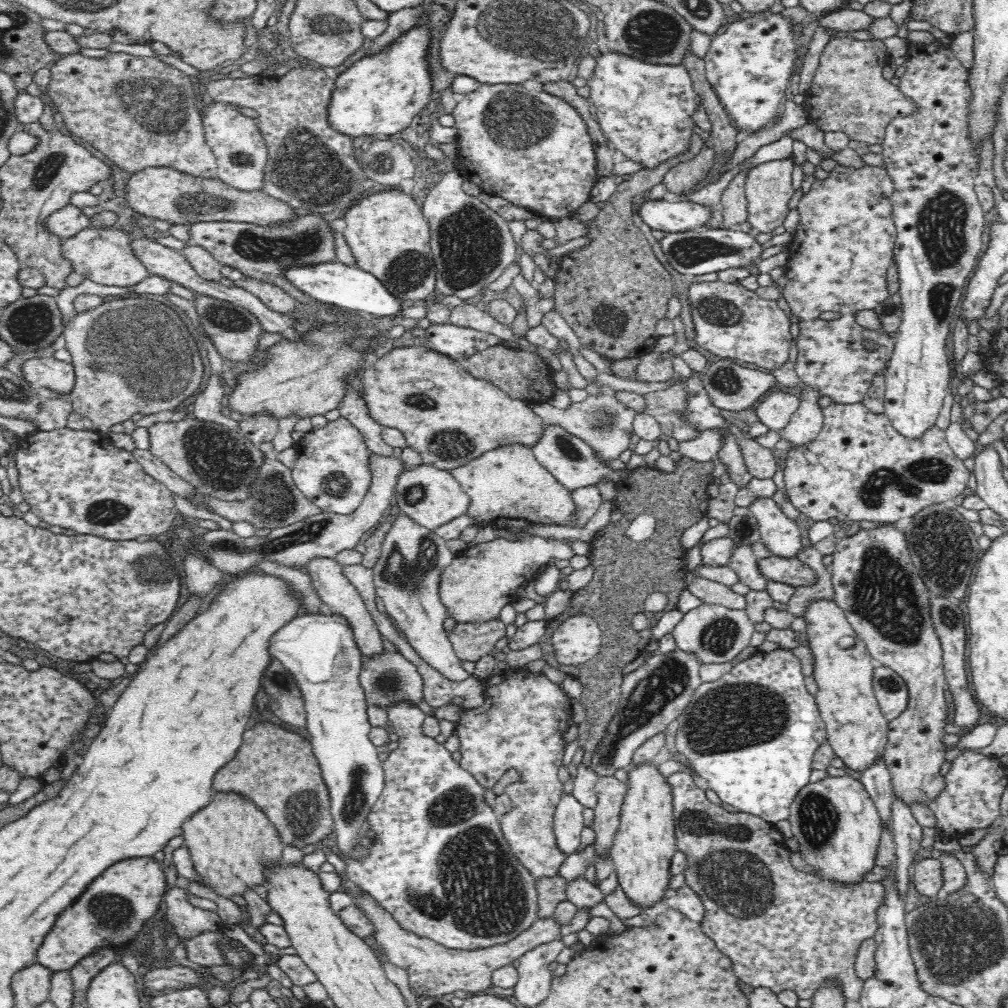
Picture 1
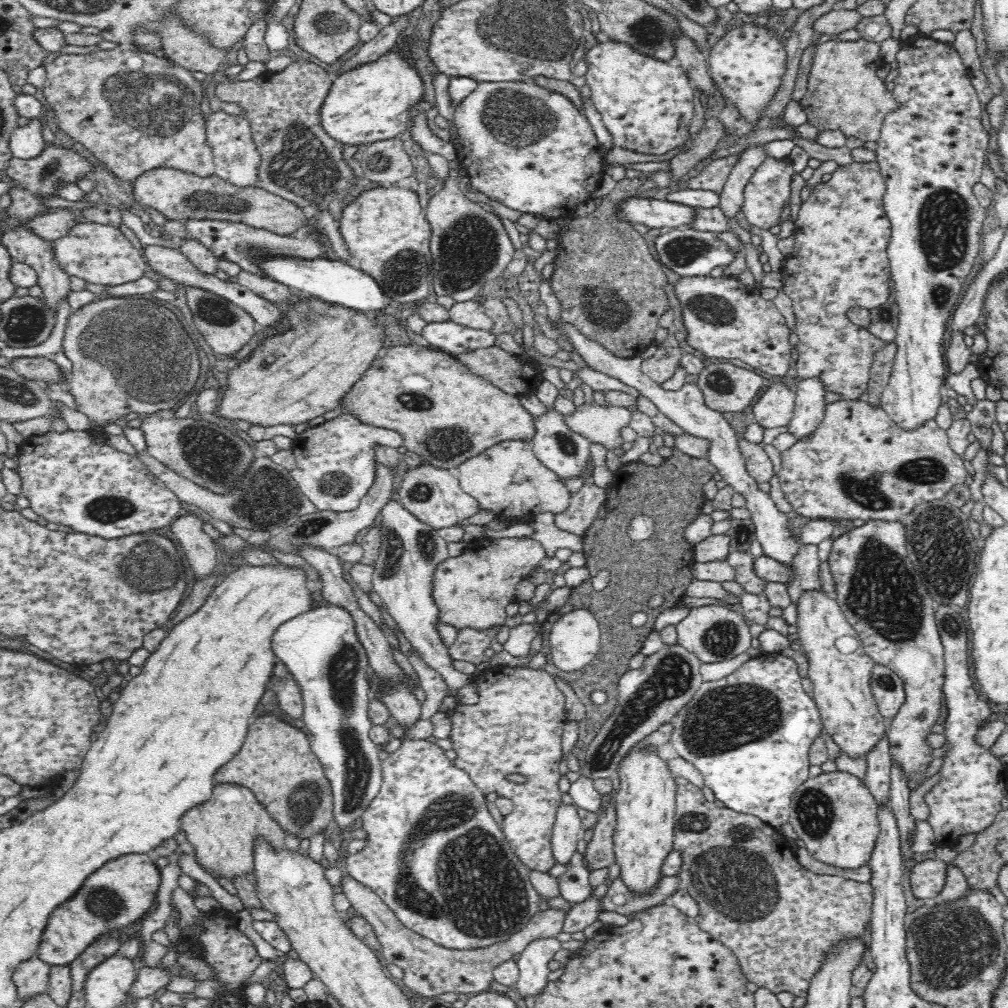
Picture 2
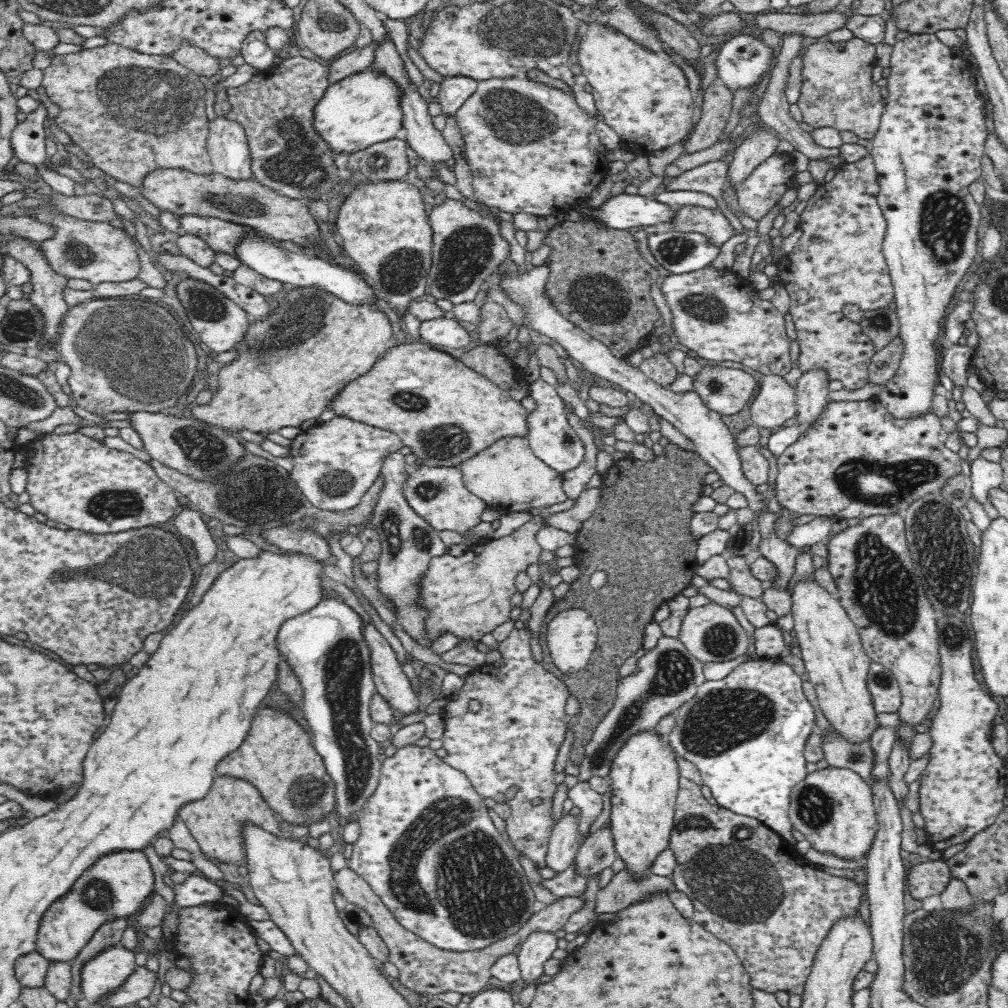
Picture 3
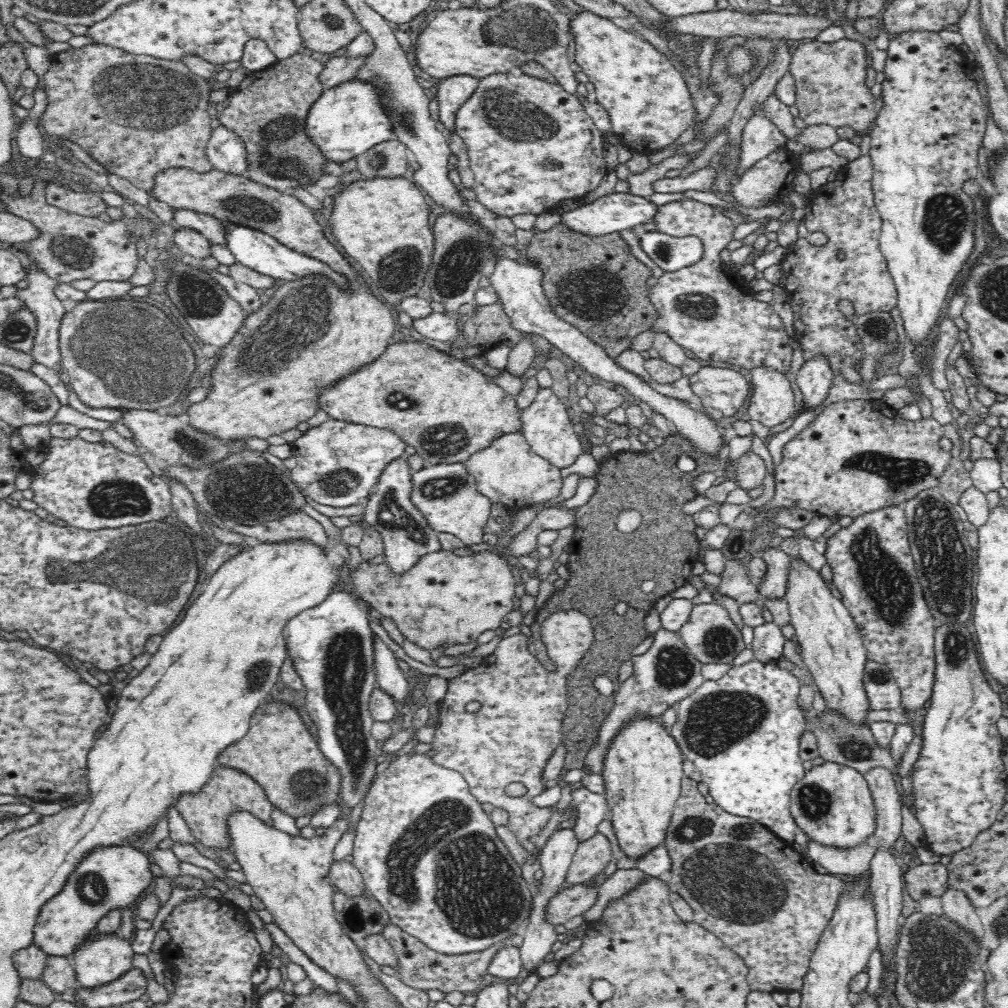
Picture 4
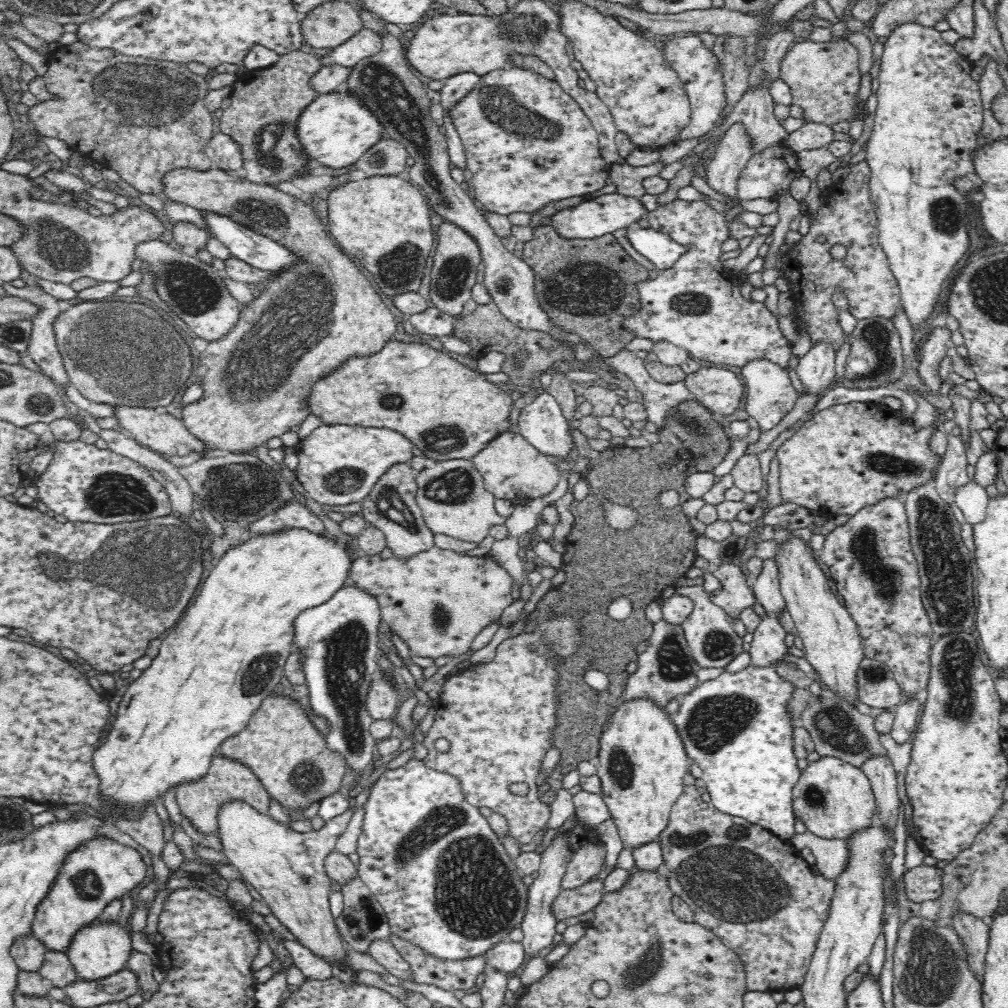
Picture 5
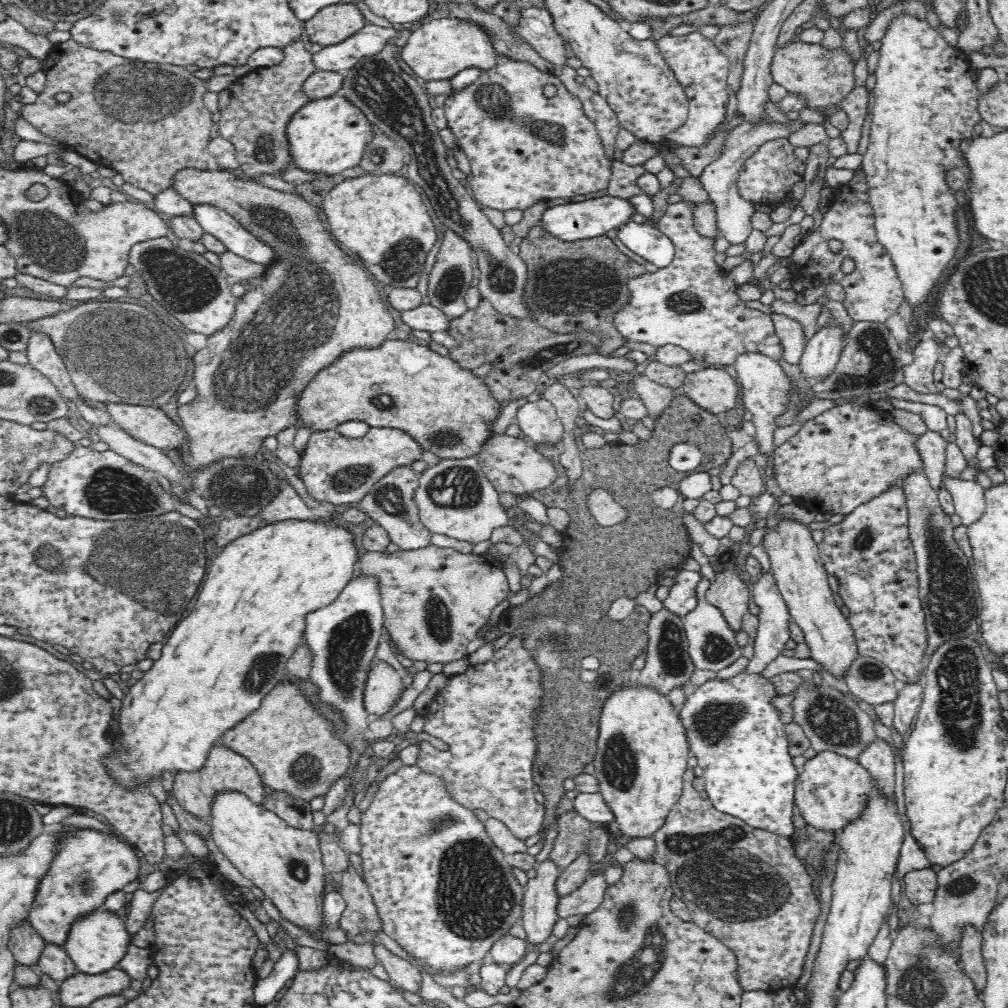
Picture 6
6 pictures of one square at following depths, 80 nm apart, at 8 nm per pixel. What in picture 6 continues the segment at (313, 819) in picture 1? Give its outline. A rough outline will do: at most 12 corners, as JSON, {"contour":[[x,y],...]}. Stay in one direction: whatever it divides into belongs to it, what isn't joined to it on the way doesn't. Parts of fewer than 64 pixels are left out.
{"contour":[[292,682],[222,736],[263,785],[312,800],[350,768]]}

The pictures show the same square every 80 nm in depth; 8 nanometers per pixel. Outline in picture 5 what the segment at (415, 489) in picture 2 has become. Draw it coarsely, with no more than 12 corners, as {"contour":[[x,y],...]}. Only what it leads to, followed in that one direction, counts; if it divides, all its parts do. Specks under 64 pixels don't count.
{"contour":[[471,459],[416,474],[426,526],[482,542],[507,518]]}

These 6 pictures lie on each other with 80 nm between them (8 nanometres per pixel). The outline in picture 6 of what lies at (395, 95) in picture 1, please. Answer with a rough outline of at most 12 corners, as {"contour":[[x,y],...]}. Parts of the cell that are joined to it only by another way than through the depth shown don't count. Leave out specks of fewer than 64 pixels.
{"contour":[[334,94],[286,126],[290,165],[320,177],[358,169],[374,130]]}

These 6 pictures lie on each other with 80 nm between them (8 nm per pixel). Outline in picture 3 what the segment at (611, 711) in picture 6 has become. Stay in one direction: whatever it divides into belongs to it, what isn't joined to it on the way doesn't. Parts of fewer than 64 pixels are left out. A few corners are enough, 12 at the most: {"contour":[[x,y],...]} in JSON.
{"contour":[[641,731],[612,758],[610,827],[633,878],[669,849],[676,752]]}

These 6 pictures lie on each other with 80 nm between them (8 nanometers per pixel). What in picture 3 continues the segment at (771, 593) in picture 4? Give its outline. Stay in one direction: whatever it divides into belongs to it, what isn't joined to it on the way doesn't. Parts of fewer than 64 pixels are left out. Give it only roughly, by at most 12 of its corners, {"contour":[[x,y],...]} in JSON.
{"contour":[[778,514],[758,518],[759,552],[776,567],[766,585],[788,590],[797,547],[774,535]]}

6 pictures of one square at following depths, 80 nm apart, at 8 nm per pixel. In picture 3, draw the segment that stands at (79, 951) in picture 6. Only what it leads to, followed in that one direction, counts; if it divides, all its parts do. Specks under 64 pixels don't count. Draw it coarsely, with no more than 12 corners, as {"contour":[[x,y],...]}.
{"contour":[[118,942],[86,960],[89,1003],[119,988],[137,967],[136,949]]}

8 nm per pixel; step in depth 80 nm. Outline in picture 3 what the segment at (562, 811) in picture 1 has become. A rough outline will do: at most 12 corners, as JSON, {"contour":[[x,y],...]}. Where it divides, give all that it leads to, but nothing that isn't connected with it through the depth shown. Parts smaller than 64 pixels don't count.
{"contour":[[565,815],[548,838],[546,867],[559,875],[574,864],[578,818]]}

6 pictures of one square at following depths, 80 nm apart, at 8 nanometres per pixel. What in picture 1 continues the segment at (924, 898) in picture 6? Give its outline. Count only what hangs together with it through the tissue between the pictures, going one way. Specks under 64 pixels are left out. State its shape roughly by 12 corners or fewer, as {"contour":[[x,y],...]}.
{"contour":[[923,858],[911,871],[922,896],[934,899],[943,888],[940,860]]}

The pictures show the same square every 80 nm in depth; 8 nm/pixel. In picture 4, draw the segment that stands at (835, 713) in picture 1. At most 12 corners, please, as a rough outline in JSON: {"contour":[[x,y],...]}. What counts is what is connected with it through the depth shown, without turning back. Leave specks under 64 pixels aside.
{"contour":[[790,557],[784,592],[825,707],[868,722],[868,658],[820,572]]}

